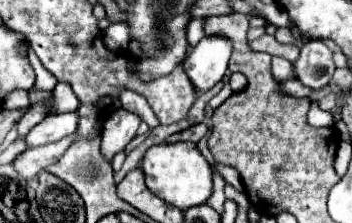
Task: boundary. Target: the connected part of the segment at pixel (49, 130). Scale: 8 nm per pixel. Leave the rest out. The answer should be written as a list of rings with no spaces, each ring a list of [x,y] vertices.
[[[59,113],[59,115],[47,115],[37,127],[33,127],[25,143],[27,147],[39,147],[45,143],[53,143],[57,139],[63,139],[65,135],[71,135],[77,131],[77,113]]]

